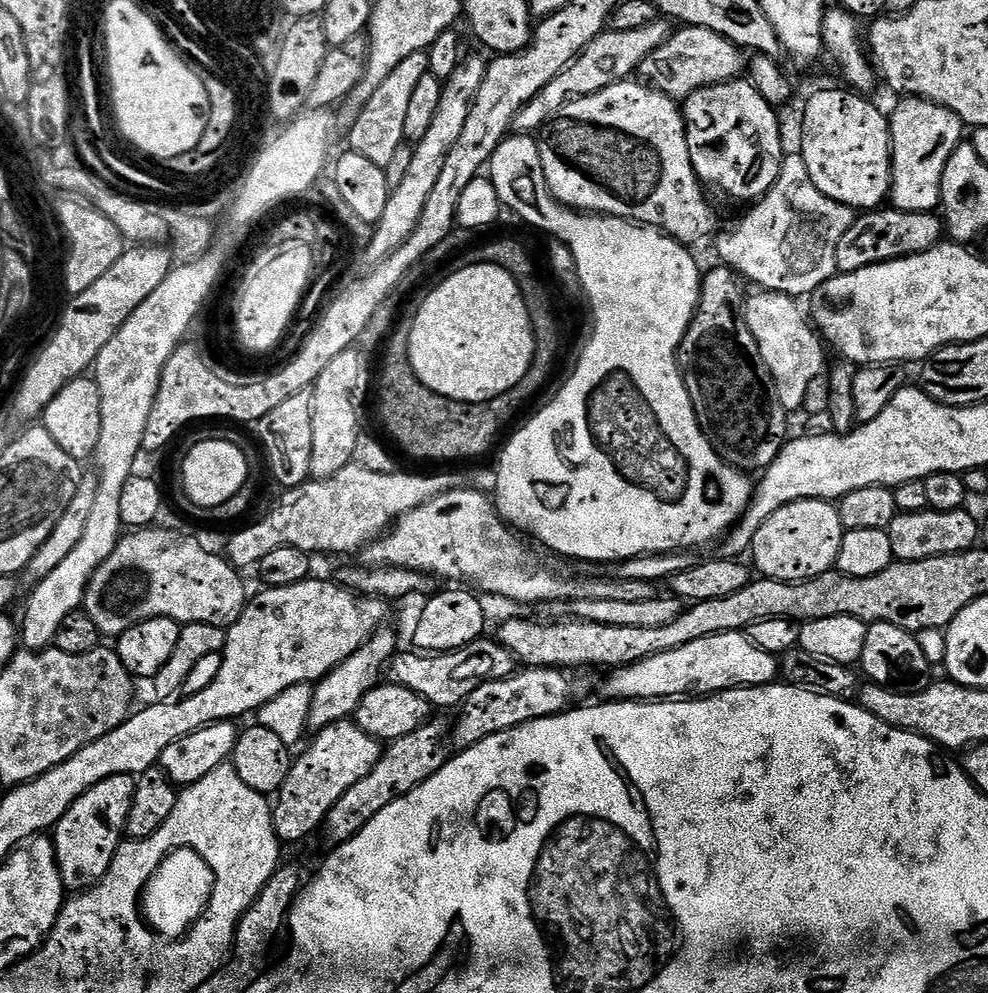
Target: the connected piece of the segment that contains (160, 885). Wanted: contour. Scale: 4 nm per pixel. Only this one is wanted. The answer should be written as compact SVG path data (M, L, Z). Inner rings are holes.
M192 848L176 849L163 860L142 894L145 921L165 939L179 939L187 935L208 908L215 884L213 871L200 854Z

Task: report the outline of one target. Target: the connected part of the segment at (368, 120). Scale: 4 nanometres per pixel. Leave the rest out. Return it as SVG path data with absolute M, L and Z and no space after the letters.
M427 51L418 54L410 54L410 58L405 58L394 70L390 70L387 78L382 78L382 86L374 90L374 95L370 97L370 102L361 112L355 113L352 129L348 132L347 147L351 151L362 154L374 162L374 166L390 166L390 161L394 159L394 153L398 151L398 146L406 143L404 130L406 126L407 108L410 106L410 98L414 95L414 89L418 82L429 75L428 53Z

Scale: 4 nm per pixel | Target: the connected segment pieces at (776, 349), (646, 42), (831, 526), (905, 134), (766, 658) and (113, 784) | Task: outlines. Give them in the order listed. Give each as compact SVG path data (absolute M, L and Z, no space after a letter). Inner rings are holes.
M765 290L756 293L757 296L747 297L744 321L750 326L750 334L754 334L754 342L758 342L758 350L770 370L772 381L776 383L782 406L789 414L796 414L796 411L799 413L803 409L810 382L814 382L814 378L818 378L825 371L825 341L810 323L805 309L803 312L793 297Z
M657 18L650 26L642 26L642 30L606 30L601 36L594 38L590 46L582 49L570 67L558 74L558 78L546 82L546 86L542 86L542 90L538 90L538 94L534 94L534 98L530 98L526 106L522 106L522 110L516 115L515 131L520 134L539 133L548 121L559 116L569 100L601 92L629 79L639 69L640 63L654 54L654 50L658 50L658 46L662 46L669 35L670 24L664 18Z
M799 500L798 502L794 502L793 504L787 504L786 506L782 506L782 510L778 510L774 514L770 514L770 518L766 518L766 522L762 522L762 526L758 526L758 534L754 534L754 538L752 539L752 547L750 549L750 557L752 556L752 560L753 560L753 561L751 560L751 563L754 565L754 568L755 568L754 563L756 563L756 568L758 571L760 571L757 573L759 573L759 575L766 580L785 580L786 582L796 582L798 580L809 580L810 578L814 578L815 576L821 576L823 572L833 571L836 559L838 558L838 550L842 546L842 538L844 537L845 531L846 529L844 527L844 524L840 520L840 509L839 507L837 507L835 503L832 503L826 500Z
M909 96L899 101L893 112L890 112L892 130L892 190L891 207L903 212L936 212L940 208L940 191L942 190L942 170L950 162L950 154L966 136L966 125L946 106L924 100L921 96Z
M727 632L714 634L710 638L698 638L698 642L686 642L686 646L678 646L666 654L654 654L637 664L627 664L625 668L609 671L607 676L603 699L608 702L659 702L695 696L703 698L726 692L729 688L760 688L763 684L773 683L778 676L778 660L773 653L762 650L748 639L744 632Z
M111 776L95 784L54 829L56 861L60 877L69 893L79 894L100 884L114 862L114 856L126 836L130 808L134 802L136 776Z

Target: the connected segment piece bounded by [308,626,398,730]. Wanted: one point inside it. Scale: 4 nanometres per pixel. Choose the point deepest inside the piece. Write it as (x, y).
(355, 676)

